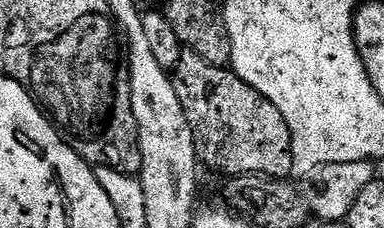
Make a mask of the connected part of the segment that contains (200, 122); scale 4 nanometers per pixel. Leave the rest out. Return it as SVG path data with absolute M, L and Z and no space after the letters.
M185 52L175 65L173 81L177 88L177 100L181 100L181 108L189 120L189 128L193 128L195 155L200 163L211 170L220 170L226 176L242 176L257 174L265 178L287 180L293 174L293 152L291 151L291 133L289 124L285 124L285 116L277 112L277 108L261 92L257 92L245 80L241 80L235 71L222 66L209 64L201 56Z

